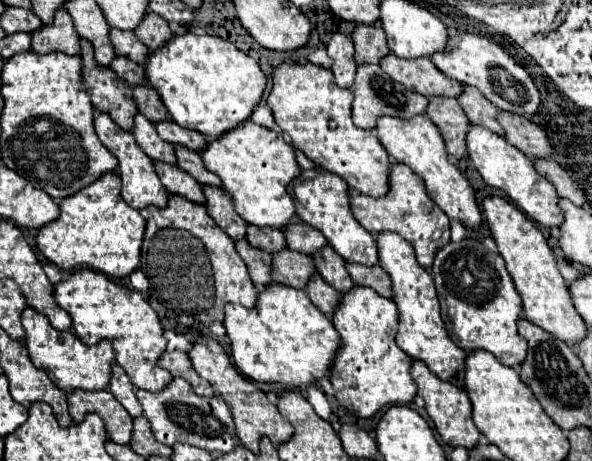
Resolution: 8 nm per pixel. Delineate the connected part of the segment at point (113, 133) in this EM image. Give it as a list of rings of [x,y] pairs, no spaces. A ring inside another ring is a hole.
[[[98,112],[96,118],[94,118],[94,128],[96,128],[96,134],[100,138],[100,142],[118,158],[118,174],[122,178],[122,198],[126,204],[130,204],[132,208],[140,210],[140,208],[146,208],[148,204],[154,204],[154,206],[166,206],[166,200],[168,200],[168,190],[164,188],[164,184],[160,182],[160,178],[156,176],[154,172],[154,166],[152,166],[152,160],[136,146],[134,138],[132,138],[132,132],[126,132],[122,128],[118,128],[114,124],[114,120],[104,114],[104,112]]]

